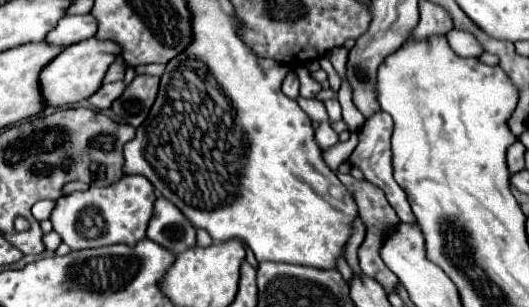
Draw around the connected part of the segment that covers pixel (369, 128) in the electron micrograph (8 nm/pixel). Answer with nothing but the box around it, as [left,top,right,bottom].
[350,112,416,222]

